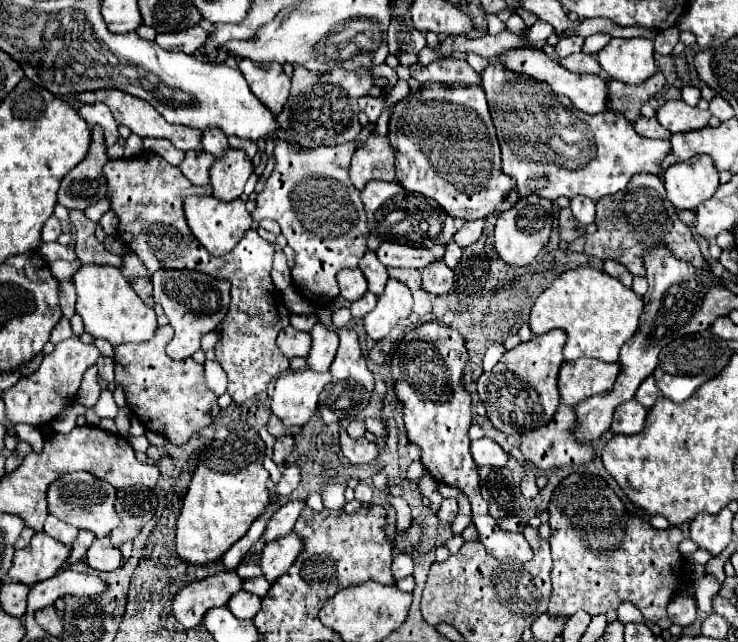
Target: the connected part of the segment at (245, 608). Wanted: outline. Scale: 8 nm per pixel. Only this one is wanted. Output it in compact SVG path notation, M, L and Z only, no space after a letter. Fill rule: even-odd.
M238 591L234 597L230 597L228 609L230 609L238 619L252 619L252 617L260 611L260 599L254 597L252 593Z

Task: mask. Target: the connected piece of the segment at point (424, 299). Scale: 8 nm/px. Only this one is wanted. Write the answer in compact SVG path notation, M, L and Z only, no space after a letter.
M418 289L413 292L413 298L413 312L418 315L424 315L426 311L430 311L430 309L432 309L432 303L430 303L430 299L428 299L428 293L424 293L422 289Z

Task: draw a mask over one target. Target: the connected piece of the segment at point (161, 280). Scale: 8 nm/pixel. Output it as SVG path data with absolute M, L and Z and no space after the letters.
M160 269L150 281L154 285L154 301L162 305L170 325L174 327L174 339L166 345L166 353L172 359L192 357L200 349L202 335L214 331L224 319L230 303L230 283L188 269Z

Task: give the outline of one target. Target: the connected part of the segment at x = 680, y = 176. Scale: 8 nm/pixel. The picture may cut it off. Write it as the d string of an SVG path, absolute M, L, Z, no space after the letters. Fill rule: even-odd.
M706 155L678 161L666 169L664 185L674 207L696 209L698 203L716 193L720 185L718 169L714 169L714 163Z

